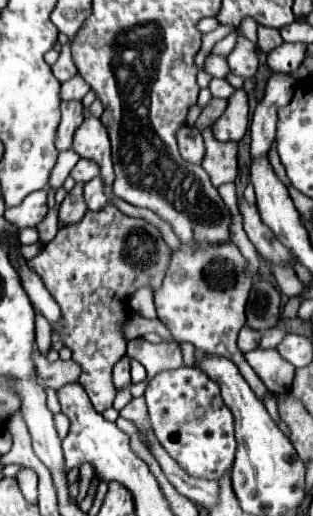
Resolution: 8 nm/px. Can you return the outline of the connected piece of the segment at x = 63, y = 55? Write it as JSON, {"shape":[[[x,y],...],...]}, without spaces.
{"shape":[[[64,44],[62,46],[62,52],[60,52],[60,58],[58,62],[52,66],[52,72],[58,80],[68,80],[72,76],[78,74],[74,62],[72,62],[72,54],[70,54],[70,44]]]}

